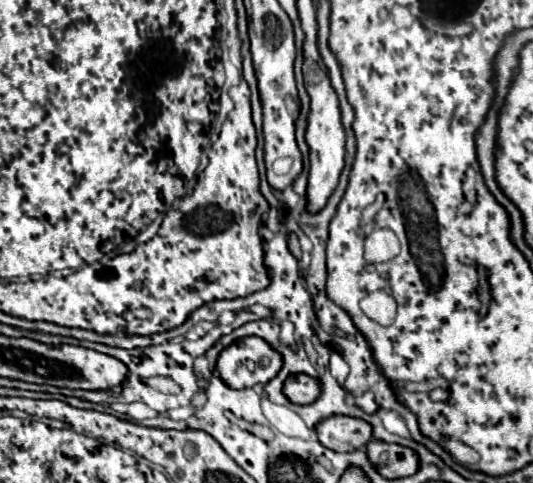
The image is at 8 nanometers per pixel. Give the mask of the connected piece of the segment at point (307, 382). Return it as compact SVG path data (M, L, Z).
M306 374L290 376L284 382L284 394L294 404L312 404L314 400L318 400L320 392L322 392L322 384L318 384L318 380L314 380L312 376L306 376Z

